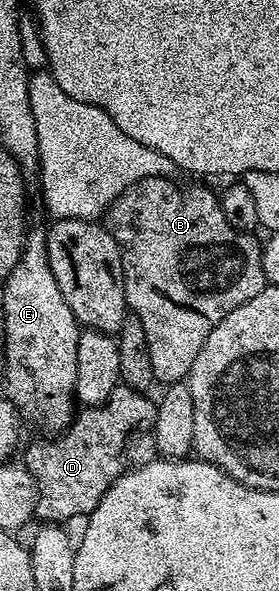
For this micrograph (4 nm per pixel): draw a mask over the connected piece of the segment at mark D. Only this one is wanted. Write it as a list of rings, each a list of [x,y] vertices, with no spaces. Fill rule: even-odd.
[[[118,385],[116,389],[112,392],[112,396],[108,401],[102,406],[87,406],[85,408],[79,409],[74,415],[73,422],[66,427],[65,430],[61,431],[60,436],[50,436],[47,442],[34,442],[26,450],[26,460],[24,460],[24,467],[31,474],[32,480],[35,482],[35,492],[37,498],[35,500],[34,513],[38,518],[42,517],[41,521],[46,524],[66,524],[69,518],[78,518],[81,519],[83,516],[89,516],[92,511],[96,508],[96,504],[100,504],[100,500],[104,496],[104,492],[108,492],[108,488],[112,483],[115,482],[121,474],[127,469],[125,462],[125,449],[127,447],[128,440],[122,440],[126,436],[126,432],[140,424],[140,422],[154,422],[156,420],[156,412],[158,411],[155,399],[149,393],[143,392],[141,390],[133,390],[130,386]]]

